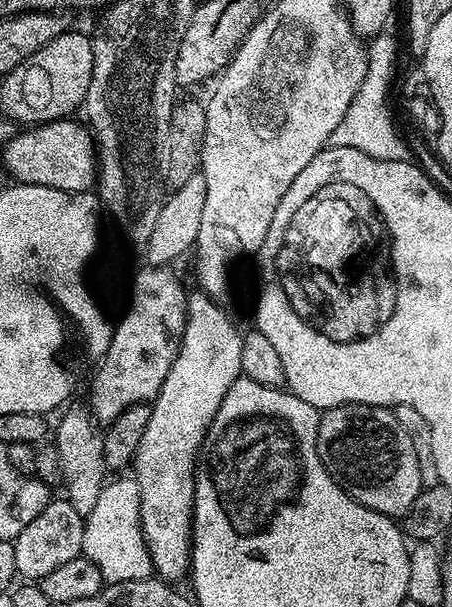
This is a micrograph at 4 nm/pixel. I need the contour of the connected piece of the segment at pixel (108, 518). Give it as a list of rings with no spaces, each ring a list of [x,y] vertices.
[[[123,477],[104,482],[93,513],[89,513],[83,521],[83,555],[101,569],[101,577],[108,584],[149,579],[153,575],[149,549],[141,529],[139,486],[134,477],[119,478]]]

